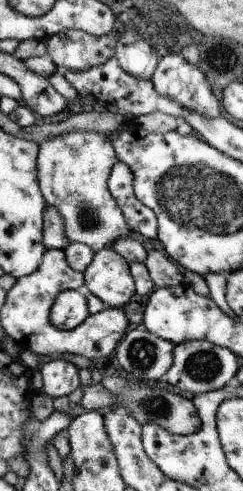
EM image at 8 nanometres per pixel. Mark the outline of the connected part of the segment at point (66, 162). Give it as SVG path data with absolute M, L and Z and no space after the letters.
M70 131L39 144L39 185L48 205L56 207L62 215L68 241L86 243L95 252L113 248L118 239L126 237L152 244L128 227L122 208L111 194L110 175L117 162L114 142L102 133Z

